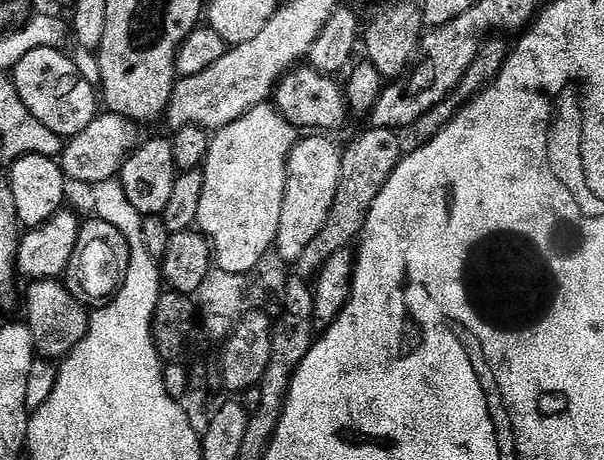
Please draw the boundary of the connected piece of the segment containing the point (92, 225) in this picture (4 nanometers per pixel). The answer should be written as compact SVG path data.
M96 215L82 221L82 230L76 239L76 251L72 251L72 263L64 274L66 289L77 301L87 307L98 307L110 300L128 275L130 244L128 239L112 223L104 223Z

